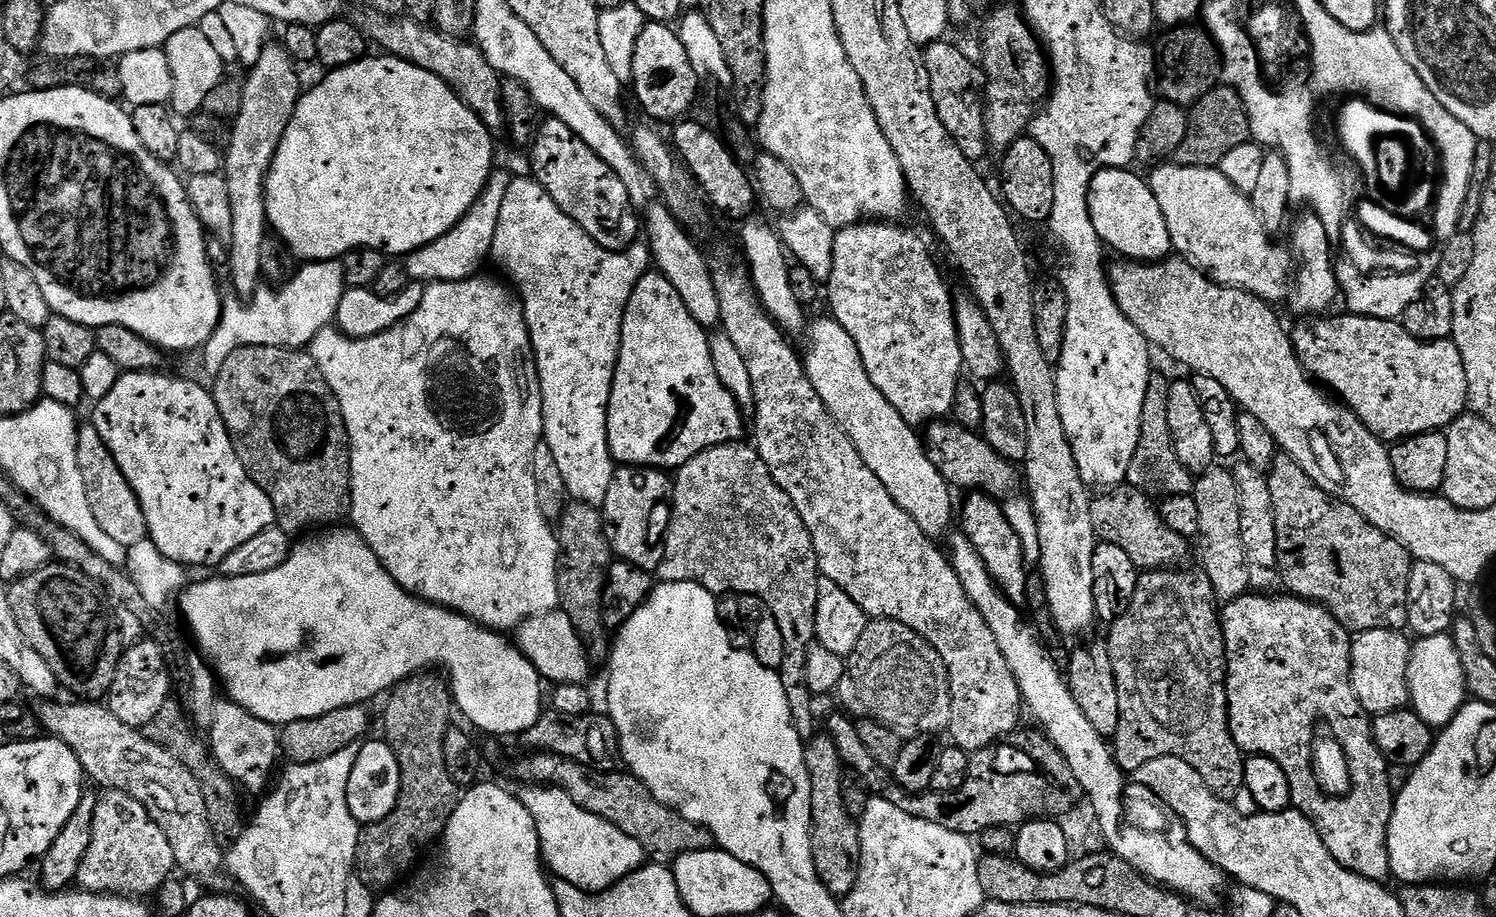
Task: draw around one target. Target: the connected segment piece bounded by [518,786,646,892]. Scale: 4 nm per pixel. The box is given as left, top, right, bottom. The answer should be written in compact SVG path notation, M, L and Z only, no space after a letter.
M524 786L518 795L530 810L540 839L540 854L547 871L555 879L570 882L583 892L604 892L646 863L644 847L622 834L618 826L582 810L568 792L551 786Z

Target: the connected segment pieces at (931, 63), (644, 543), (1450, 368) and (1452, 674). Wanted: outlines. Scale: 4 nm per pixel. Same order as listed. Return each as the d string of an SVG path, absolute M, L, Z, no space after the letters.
M937 42L923 49L924 65L930 74L930 94L934 98L938 118L942 118L942 126L950 130L950 138L954 138L958 150L962 150L968 160L980 162L984 151L990 148L984 121L984 70L962 49L948 43Z
M620 466L613 471L610 490L606 490L602 511L608 544L612 548L612 555L615 559L625 560L651 573L655 573L659 569L664 553L664 536L668 533L668 523L672 517L673 483L673 477L667 471L658 468Z
M1332 315L1300 322L1296 329L1291 329L1296 356L1305 373L1319 381L1325 389L1333 388L1348 411L1353 412L1379 440L1399 442L1427 432L1447 430L1458 417L1465 415L1468 408L1466 366L1462 366L1462 354L1451 339L1421 342L1396 320Z
M1451 635L1421 636L1413 643L1408 663L1408 695L1411 707L1434 730L1443 730L1464 707L1469 695L1468 682Z

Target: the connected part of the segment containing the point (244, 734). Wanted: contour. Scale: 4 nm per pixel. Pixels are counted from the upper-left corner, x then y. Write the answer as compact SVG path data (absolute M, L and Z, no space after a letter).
M224 698L217 703L210 735L213 760L245 793L263 793L269 787L273 779L272 771L276 768L276 755L279 757L282 752L280 737L273 725L262 722L262 718L250 714L234 701Z

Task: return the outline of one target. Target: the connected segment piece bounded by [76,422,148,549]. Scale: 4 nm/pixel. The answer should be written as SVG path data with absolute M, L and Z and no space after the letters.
M90 422L79 425L78 438L78 470L82 470L82 482L86 482L86 498L90 498L90 510L94 510L94 518L98 526L102 526L105 534L110 534L114 542L122 542L124 548L134 546L134 542L142 542L148 534L146 514L142 514L142 506L130 486L126 482L126 474L114 462L106 442L102 442L102 434Z

